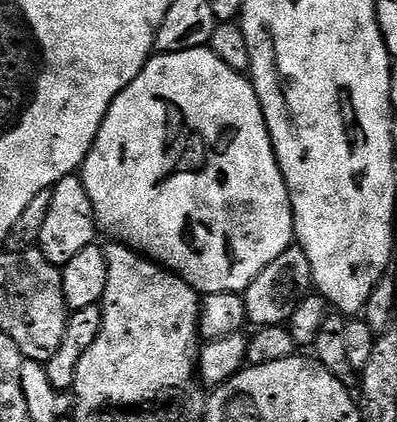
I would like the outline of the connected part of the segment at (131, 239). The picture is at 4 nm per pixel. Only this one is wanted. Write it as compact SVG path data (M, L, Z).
M201 46L195 50L172 52L171 54L155 53L145 68L116 96L116 100L108 108L102 121L100 132L88 152L86 161L80 167L80 177L88 192L88 200L92 200L94 220L99 231L111 234L115 243L128 246L132 250L147 257L159 266L166 267L172 273L183 278L188 285L198 291L199 295L208 294L242 294L260 276L260 272L280 252L284 252L295 241L294 210L290 207L290 189L286 186L284 176L278 167L274 155L274 145L264 120L264 112L260 108L260 100L254 91L254 83L246 74L238 74L220 56L216 56L209 48Z

